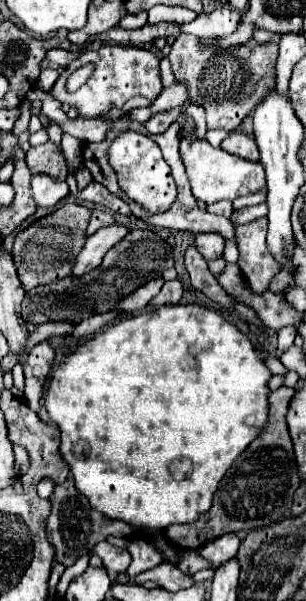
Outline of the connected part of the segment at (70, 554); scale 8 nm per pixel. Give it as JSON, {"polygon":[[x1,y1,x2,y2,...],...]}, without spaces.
{"polygon":[[67,479,65,483,55,487,55,493,49,497,51,501,51,515,45,521,49,543,55,549,55,563,61,563,65,567,71,567,81,555,89,553,95,543,105,541,109,535,113,537,131,537,131,525,123,521,107,519,103,513,91,509,89,501,75,491,73,479]]}

